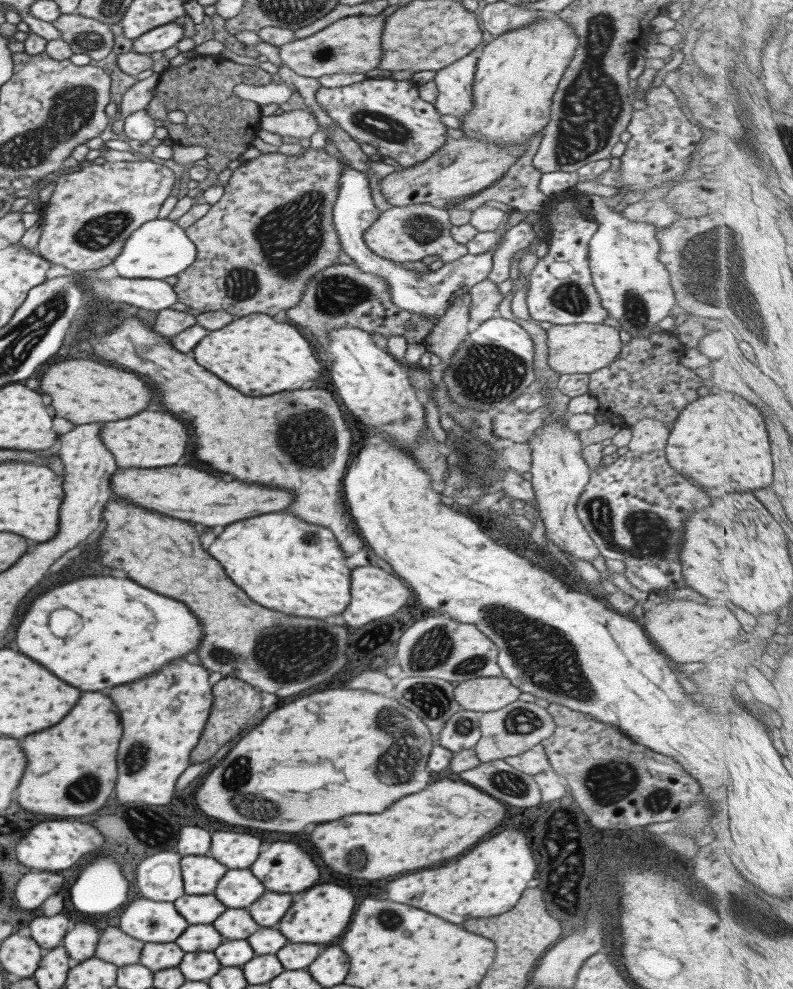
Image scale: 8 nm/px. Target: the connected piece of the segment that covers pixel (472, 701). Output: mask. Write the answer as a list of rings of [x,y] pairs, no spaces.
[[[506,677],[472,678],[455,687],[455,699],[464,710],[483,713],[510,706],[521,690]]]

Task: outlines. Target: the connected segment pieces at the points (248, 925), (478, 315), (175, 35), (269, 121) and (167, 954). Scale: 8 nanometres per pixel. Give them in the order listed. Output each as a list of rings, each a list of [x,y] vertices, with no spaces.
[[[227,908],[214,922],[214,928],[225,940],[247,940],[260,927],[250,916],[248,908]]]
[[[484,279],[476,284],[469,293],[472,298],[472,305],[469,309],[470,320],[488,320],[497,315],[498,306],[504,295],[498,291],[498,285],[493,280]]]
[[[170,22],[166,26],[149,30],[148,33],[136,38],[132,50],[135,53],[145,53],[148,55],[154,52],[164,53],[165,50],[172,48],[182,39],[184,39],[182,24]]]
[[[296,109],[281,115],[262,116],[260,128],[280,136],[310,139],[310,136],[319,130],[319,124],[312,112]]]
[[[146,942],[139,963],[156,973],[179,967],[184,955],[185,952],[175,942]]]

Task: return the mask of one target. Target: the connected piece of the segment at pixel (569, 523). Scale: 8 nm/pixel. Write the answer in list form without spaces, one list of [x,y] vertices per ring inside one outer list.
[[[536,376],[529,391],[540,393],[545,398],[544,408],[547,410],[545,423],[535,431],[528,441],[532,455],[530,469],[532,480],[530,482],[534,488],[538,517],[544,522],[545,538],[548,538],[552,544],[556,544],[560,551],[564,551],[578,560],[592,562],[594,558],[600,556],[600,552],[576,514],[578,499],[584,492],[584,487],[588,485],[591,475],[591,470],[582,456],[584,448],[581,447],[578,432],[573,432],[568,427],[562,427],[558,421],[552,419],[551,414],[555,408],[549,404],[551,388],[549,388],[547,380],[541,380]]]

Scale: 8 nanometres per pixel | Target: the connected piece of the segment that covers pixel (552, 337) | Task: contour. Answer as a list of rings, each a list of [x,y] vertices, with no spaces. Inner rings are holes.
[[[602,324],[552,325],[547,331],[547,363],[552,370],[563,374],[590,374],[604,366],[610,366],[624,346],[619,329]]]

